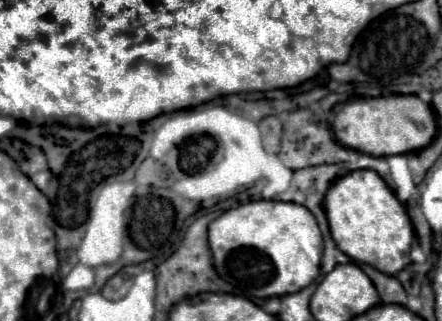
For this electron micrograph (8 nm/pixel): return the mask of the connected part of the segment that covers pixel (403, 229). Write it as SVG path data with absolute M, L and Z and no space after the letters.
M357 169L337 179L325 197L325 213L331 237L337 247L357 263L367 263L387 275L397 275L411 263L409 247L413 241L413 225L405 207L397 201L387 183L371 169Z

